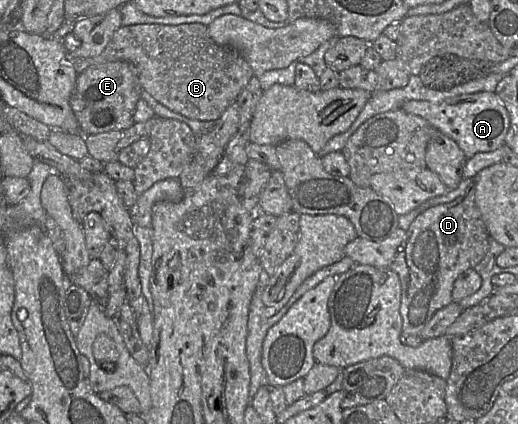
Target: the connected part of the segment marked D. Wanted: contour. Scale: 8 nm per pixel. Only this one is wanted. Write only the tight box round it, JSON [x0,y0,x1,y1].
[389,178,490,336]

